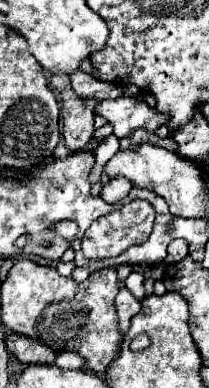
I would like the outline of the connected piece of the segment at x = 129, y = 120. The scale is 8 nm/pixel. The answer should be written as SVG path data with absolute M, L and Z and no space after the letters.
M126 97L114 101L100 101L94 113L102 115L114 127L114 135L118 139L132 137L136 129L146 129L154 133L158 127L168 123L168 119L158 111L150 109L146 101L134 101Z

